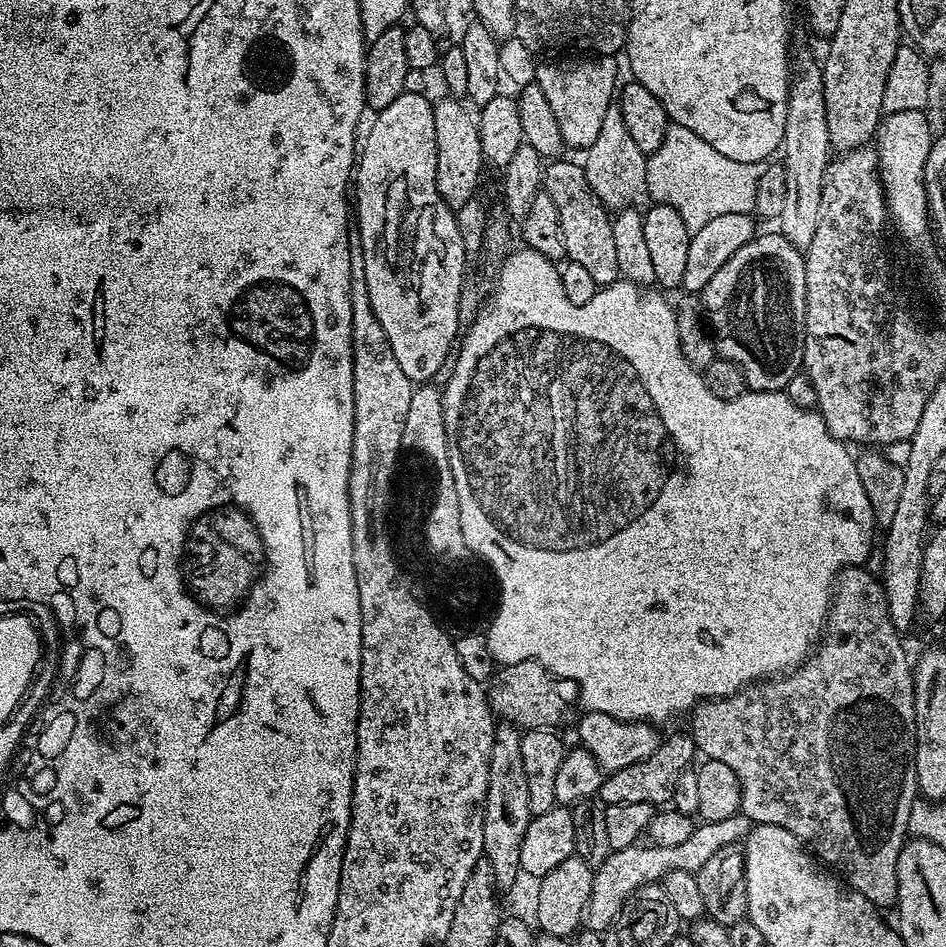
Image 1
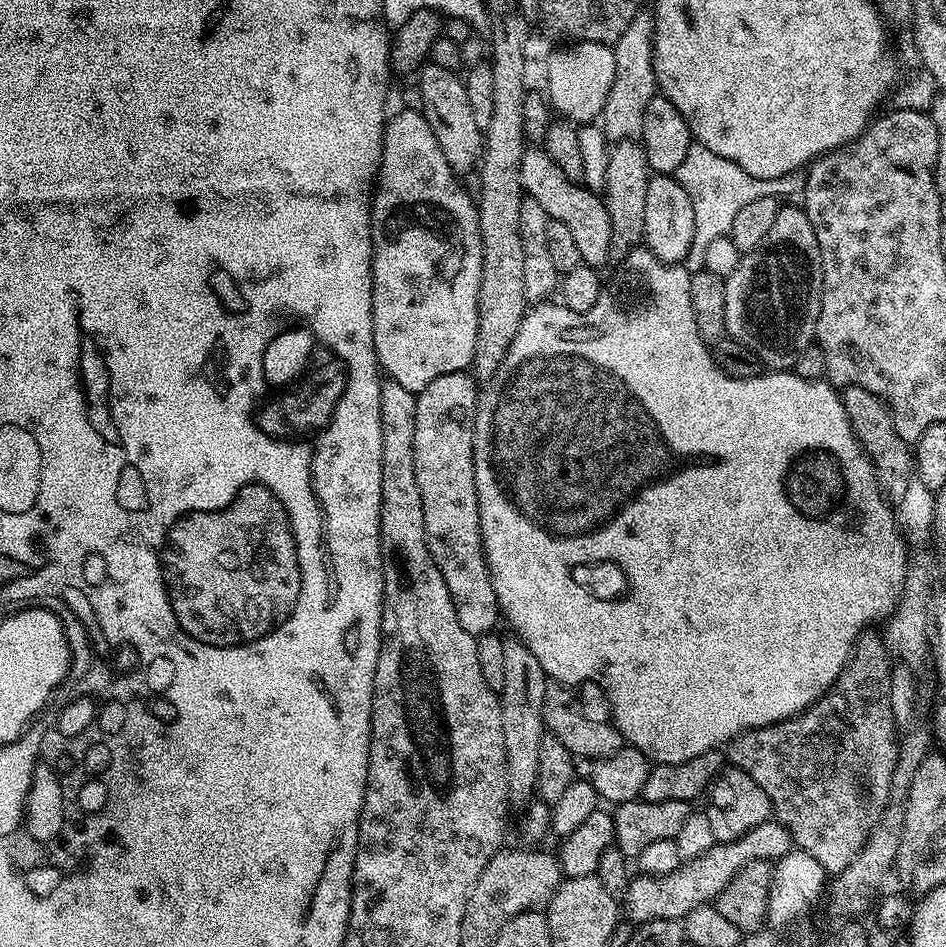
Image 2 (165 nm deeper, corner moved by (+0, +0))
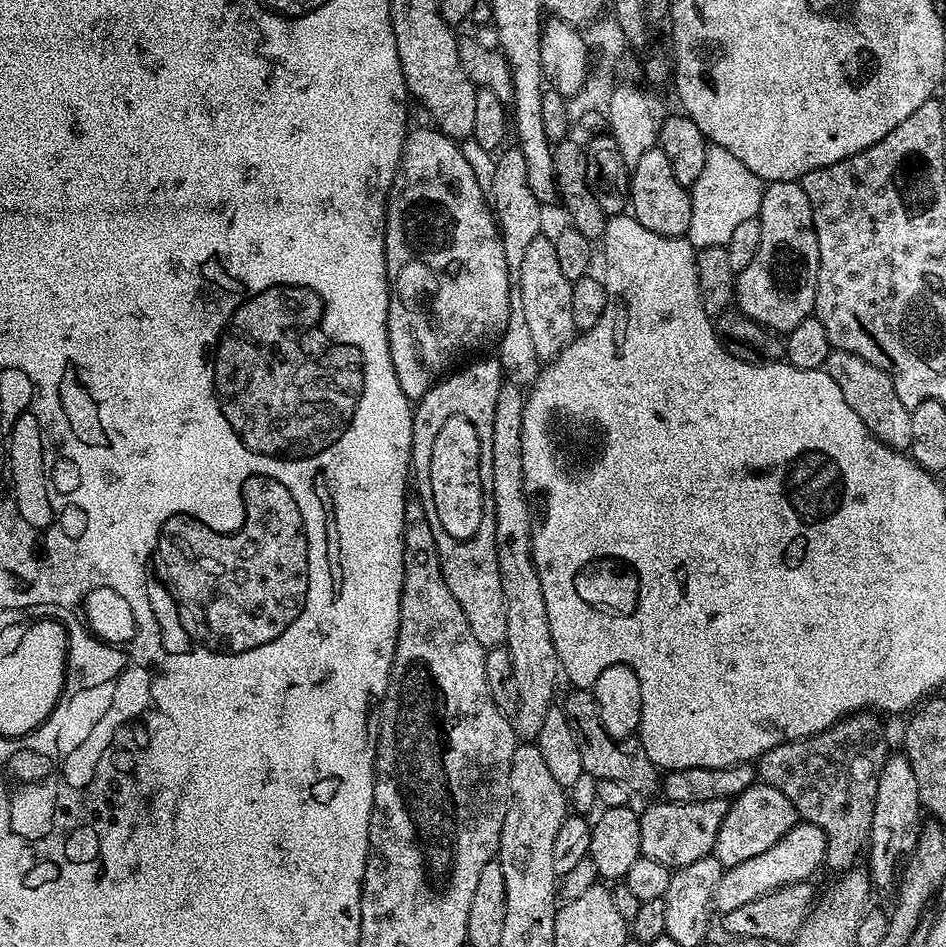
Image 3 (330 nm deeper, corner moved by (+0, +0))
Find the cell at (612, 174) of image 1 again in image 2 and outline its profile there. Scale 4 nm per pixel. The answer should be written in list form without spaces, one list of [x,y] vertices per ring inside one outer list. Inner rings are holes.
[[[641,10],[626,26],[622,38],[612,48],[614,54],[614,86],[610,86],[610,94],[606,98],[606,106],[602,113],[604,132],[609,141],[636,140],[642,130],[642,110],[646,110],[646,102],[658,95],[654,62],[652,61],[652,26],[654,16],[651,11]]]

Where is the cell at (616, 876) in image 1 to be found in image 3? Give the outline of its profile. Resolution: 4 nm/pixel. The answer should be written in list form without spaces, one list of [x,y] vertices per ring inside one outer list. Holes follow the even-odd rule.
[[[797,822],[770,850],[757,854],[747,862],[738,862],[738,866],[727,869],[724,877],[712,895],[712,908],[723,914],[730,910],[738,910],[738,906],[746,906],[746,902],[754,902],[754,898],[762,898],[782,886],[802,884],[811,881],[812,875],[825,863],[824,855],[828,839],[818,826],[807,822]]]

